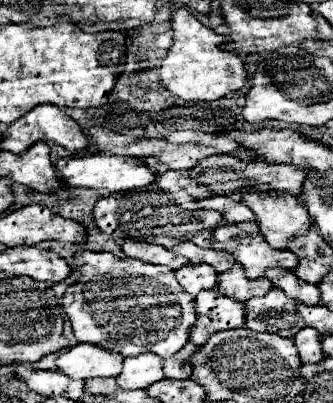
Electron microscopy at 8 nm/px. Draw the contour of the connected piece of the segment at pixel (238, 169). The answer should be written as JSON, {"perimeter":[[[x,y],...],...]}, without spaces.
{"perimeter":[[[217,154],[217,156],[209,156],[205,158],[199,166],[189,170],[189,176],[195,182],[205,184],[213,194],[227,194],[231,196],[233,192],[243,192],[243,190],[251,190],[251,188],[261,188],[261,192],[287,192],[291,196],[299,196],[303,190],[303,180],[307,176],[307,172],[303,172],[303,168],[291,166],[291,164],[269,164],[265,160],[241,160],[235,158],[231,154]]]}

